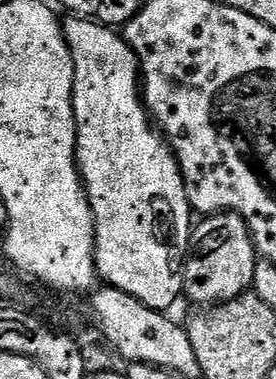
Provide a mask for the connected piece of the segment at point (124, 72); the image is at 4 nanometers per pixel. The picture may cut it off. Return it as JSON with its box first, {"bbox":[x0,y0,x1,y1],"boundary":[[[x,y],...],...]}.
{"bbox":[62,18,193,312],"boundary":[[[67,18],[62,21],[63,36],[67,40],[69,50],[73,54],[75,77],[73,78],[73,114],[75,115],[75,163],[79,166],[79,177],[83,180],[83,188],[87,191],[87,200],[91,203],[93,218],[95,219],[95,267],[99,275],[110,287],[121,290],[133,298],[137,298],[145,306],[155,308],[159,312],[167,312],[178,302],[183,291],[183,265],[187,262],[187,250],[191,246],[193,231],[193,209],[183,175],[179,169],[179,159],[171,150],[170,144],[157,131],[152,119],[147,115],[147,105],[143,102],[141,91],[141,73],[139,59],[135,51],[127,45],[127,41],[116,29],[107,27],[106,24],[96,24],[93,20],[82,18]]]}

